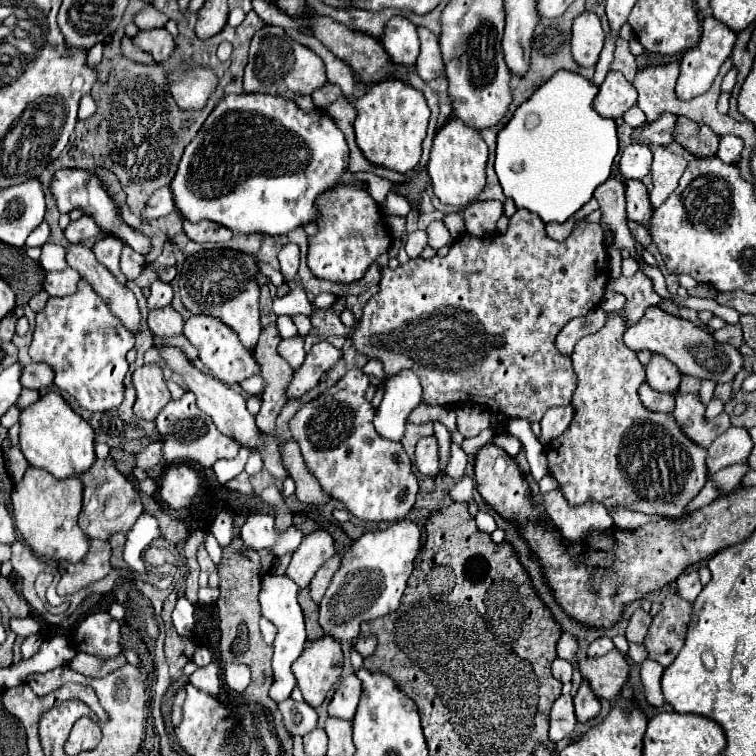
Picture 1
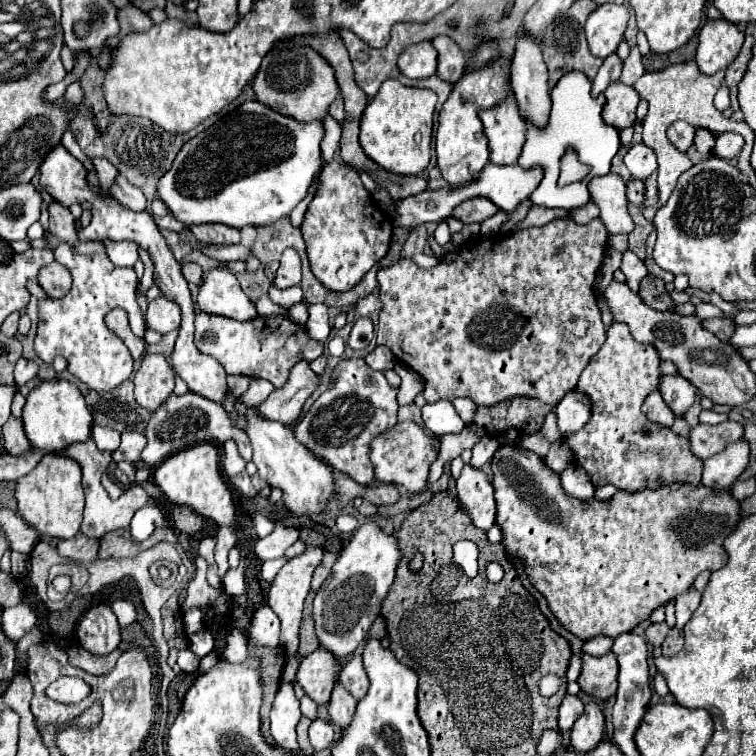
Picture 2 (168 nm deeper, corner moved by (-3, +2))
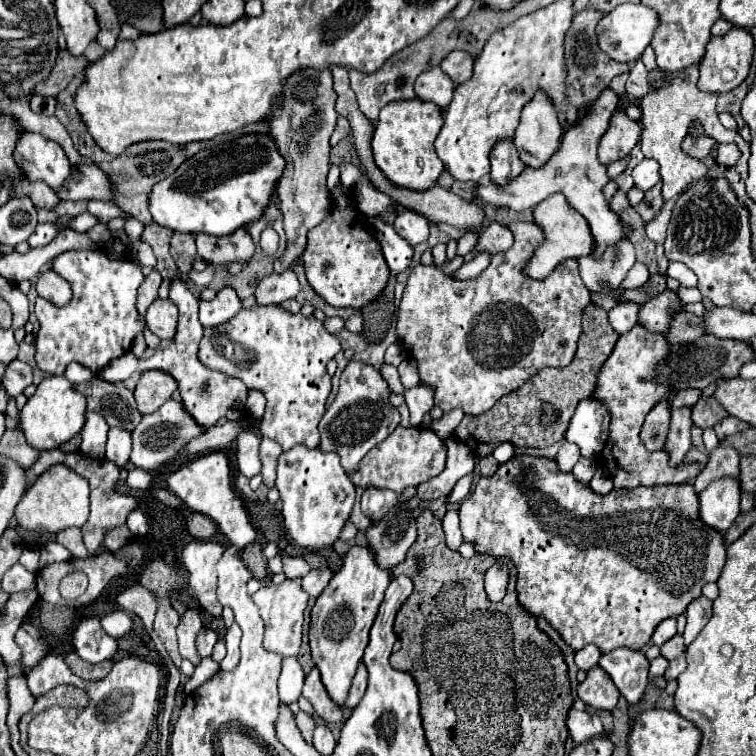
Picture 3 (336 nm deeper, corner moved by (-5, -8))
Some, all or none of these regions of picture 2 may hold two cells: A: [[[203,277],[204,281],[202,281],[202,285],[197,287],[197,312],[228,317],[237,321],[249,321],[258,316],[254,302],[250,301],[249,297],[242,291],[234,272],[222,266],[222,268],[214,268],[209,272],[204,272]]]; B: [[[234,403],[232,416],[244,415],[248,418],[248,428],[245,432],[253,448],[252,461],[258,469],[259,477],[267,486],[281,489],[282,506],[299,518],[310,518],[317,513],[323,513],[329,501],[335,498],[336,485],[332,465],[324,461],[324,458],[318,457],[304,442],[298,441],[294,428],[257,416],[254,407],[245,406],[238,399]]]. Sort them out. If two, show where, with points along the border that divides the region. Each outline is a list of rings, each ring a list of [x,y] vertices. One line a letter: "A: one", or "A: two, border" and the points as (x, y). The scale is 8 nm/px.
A: one
B: one

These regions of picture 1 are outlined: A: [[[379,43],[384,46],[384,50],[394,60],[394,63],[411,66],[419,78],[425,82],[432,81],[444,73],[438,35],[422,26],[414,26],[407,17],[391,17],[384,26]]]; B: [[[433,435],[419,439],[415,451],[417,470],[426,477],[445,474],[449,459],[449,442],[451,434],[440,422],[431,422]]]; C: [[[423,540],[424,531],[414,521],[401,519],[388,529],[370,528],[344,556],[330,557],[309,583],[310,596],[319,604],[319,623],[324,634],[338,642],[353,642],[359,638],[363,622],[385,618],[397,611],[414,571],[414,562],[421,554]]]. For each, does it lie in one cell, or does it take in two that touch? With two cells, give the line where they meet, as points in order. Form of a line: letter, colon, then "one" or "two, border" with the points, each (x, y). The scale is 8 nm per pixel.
A: two, border (417, 26), (418, 54), (412, 67)
B: two, border (433, 433), (438, 443), (440, 454), (439, 472)
C: two, border (342, 556), (339, 568), (334, 573), (321, 601), (318, 603)

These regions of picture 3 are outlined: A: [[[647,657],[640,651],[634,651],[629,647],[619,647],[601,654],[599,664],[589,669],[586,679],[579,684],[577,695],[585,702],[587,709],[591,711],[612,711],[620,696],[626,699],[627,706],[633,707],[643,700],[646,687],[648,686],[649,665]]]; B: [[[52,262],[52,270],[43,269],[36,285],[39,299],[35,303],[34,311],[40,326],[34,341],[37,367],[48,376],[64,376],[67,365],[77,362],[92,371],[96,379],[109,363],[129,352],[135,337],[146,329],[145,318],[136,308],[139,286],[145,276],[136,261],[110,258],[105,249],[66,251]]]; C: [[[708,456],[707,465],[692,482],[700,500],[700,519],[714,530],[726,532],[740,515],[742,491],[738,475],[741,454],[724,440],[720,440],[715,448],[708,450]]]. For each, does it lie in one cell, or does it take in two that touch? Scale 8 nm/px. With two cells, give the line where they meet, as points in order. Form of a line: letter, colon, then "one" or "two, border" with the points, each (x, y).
A: two, border (598, 665), (610, 677), (620, 695)
B: two, border (51, 270), (60, 274), (70, 284), (71, 298), (63, 305), (39, 299)
C: two, border (737, 478), (729, 476), (719, 477), (711, 481), (698, 493)

